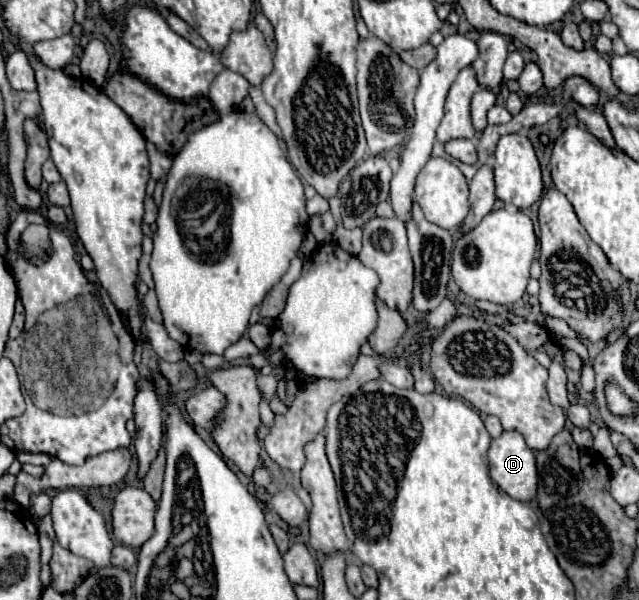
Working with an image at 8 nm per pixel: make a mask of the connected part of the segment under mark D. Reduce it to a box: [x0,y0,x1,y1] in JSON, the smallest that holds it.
[488,431,538,501]

